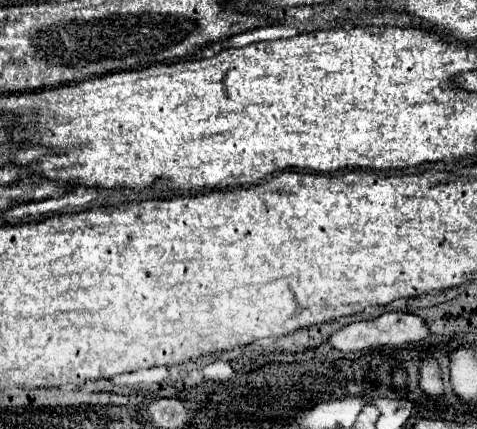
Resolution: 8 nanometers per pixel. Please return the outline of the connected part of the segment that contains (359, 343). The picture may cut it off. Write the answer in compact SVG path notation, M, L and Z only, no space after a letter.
M382 313L376 319L370 321L358 321L358 323L350 323L346 327L342 327L340 331L336 331L330 337L330 343L340 349L340 351L362 351L362 349L370 349L370 347L402 347L408 343L416 343L422 341L430 335L430 329L426 327L426 323L412 313Z

